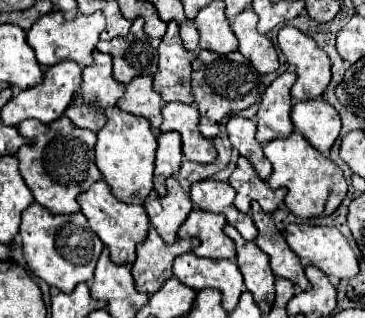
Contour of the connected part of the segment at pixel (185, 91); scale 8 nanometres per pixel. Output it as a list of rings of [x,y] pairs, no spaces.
[[[169,22],[167,34],[159,44],[159,68],[153,74],[153,88],[161,94],[163,102],[193,102],[191,64],[195,58],[195,52],[183,48],[177,22]]]

